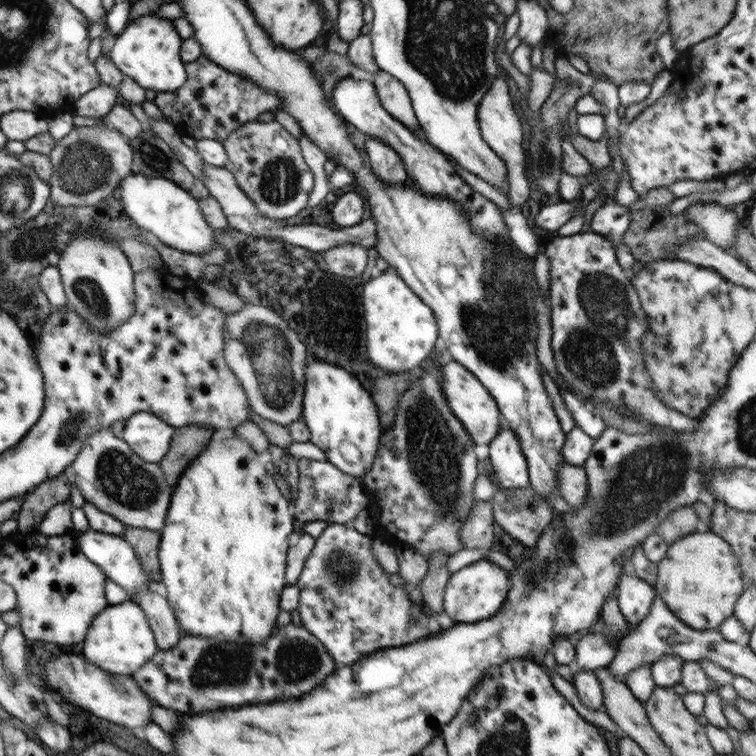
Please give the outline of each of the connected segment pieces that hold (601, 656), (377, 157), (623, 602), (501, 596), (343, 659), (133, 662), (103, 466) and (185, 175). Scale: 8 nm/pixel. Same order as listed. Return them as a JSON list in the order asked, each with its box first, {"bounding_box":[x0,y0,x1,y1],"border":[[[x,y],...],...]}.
[{"bounding_box":[575,632,615,672],"border":[[[588,632],[575,645],[575,659],[578,670],[595,672],[609,666],[615,658],[614,647],[608,643],[604,633]]]},{"bounding_box":[365,136,409,184],"border":[[[368,136],[365,146],[371,171],[376,176],[393,184],[405,184],[409,180],[401,156],[389,144]]]},{"bounding_box":[616,574,654,623],"border":[[[622,574],[616,598],[627,622],[640,623],[650,612],[654,598],[653,586],[637,576]]]},{"bounding_box":[444,559,510,623],"border":[[[488,559],[466,565],[450,576],[445,586],[444,612],[456,623],[478,622],[494,616],[505,603],[510,582],[506,570]]]},{"bounding_box":[296,523,430,666],"border":[[[329,523],[327,527],[324,529],[320,537],[315,540],[314,547],[312,552],[306,559],[305,565],[302,569],[302,574],[298,579],[296,586],[299,588],[300,591],[300,598],[299,598],[299,607],[298,614],[301,616],[301,622],[304,627],[308,629],[308,632],[311,632],[316,639],[319,640],[323,644],[323,647],[326,648],[328,654],[335,660],[335,662],[341,666],[349,666],[354,664],[356,661],[360,659],[366,658],[368,655],[372,655],[374,652],[378,650],[385,650],[388,648],[396,648],[398,646],[404,646],[405,644],[410,644],[411,642],[416,642],[423,636],[427,636],[429,628],[430,617],[424,615],[424,613],[420,613],[418,615],[418,622],[412,623],[412,616],[411,616],[411,608],[414,604],[410,601],[408,597],[408,591],[404,589],[404,587],[396,588],[396,586],[392,586],[390,584],[390,574],[386,573],[384,569],[380,566],[376,558],[372,555],[372,542],[374,540],[374,536],[379,536],[381,530],[377,528],[377,531],[371,535],[362,534],[360,530],[354,528],[354,526],[349,524],[334,524]]]},{"bounding_box":[82,600,159,676],"border":[[[130,600],[108,605],[102,612],[99,612],[93,618],[82,646],[84,646],[82,655],[92,664],[110,674],[128,676],[132,676],[159,650],[147,616],[136,603]]]},{"bounding_box":[69,428,172,533],"border":[[[104,428],[100,432],[90,434],[81,451],[78,452],[76,458],[71,462],[69,473],[71,481],[82,493],[85,502],[90,502],[96,508],[99,508],[106,514],[111,514],[116,520],[123,522],[127,526],[134,528],[148,529],[158,533],[163,529],[166,520],[166,510],[170,506],[170,496],[172,496],[172,488],[168,486],[164,474],[159,463],[149,463],[142,460],[124,440],[116,438],[111,428]]]},{"bounding_box":[129,129,210,200],"border":[[[148,129],[129,140],[132,149],[132,173],[142,173],[144,176],[163,178],[174,181],[178,186],[186,189],[196,200],[210,196],[200,178],[195,177],[178,159],[174,151],[154,131]]]}]

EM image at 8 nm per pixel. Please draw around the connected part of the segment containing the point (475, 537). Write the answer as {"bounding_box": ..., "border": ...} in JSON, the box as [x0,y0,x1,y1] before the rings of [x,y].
{"bounding_box":[459,501,494,549],"border":[[[475,501],[470,514],[463,522],[459,537],[464,549],[490,547],[494,540],[493,504],[489,501]]]}

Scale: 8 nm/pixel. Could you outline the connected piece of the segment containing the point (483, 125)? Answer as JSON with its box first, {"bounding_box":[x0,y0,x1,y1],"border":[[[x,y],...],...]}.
{"bounding_box":[477,74,532,206],"border":[[[504,74],[497,76],[497,79],[492,83],[492,86],[478,105],[477,117],[482,138],[498,156],[502,157],[502,160],[505,160],[509,188],[504,194],[513,206],[522,206],[530,198],[532,186],[527,176],[528,156],[524,146],[522,146],[524,144],[524,132],[522,131],[520,118],[514,111],[514,104],[512,103],[512,98],[510,98],[508,87],[506,76]]]}

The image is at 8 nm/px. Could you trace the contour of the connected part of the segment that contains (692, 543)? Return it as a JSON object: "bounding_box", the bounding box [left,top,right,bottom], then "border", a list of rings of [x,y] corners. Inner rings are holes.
{"bounding_box":[654,531,745,630],"border":[[[712,531],[694,532],[669,545],[666,556],[657,563],[657,581],[654,585],[666,606],[694,630],[716,629],[734,614],[736,601],[745,591],[739,562],[731,546]]]}

